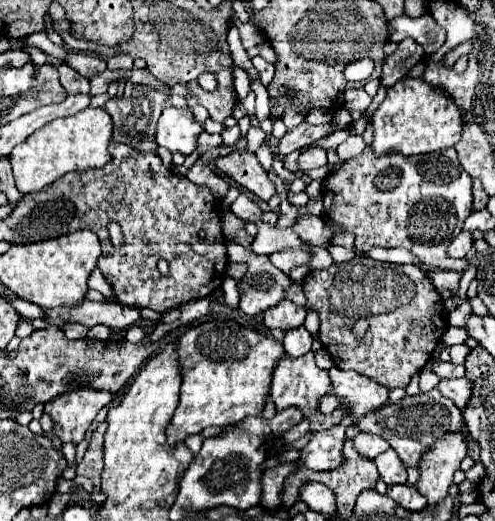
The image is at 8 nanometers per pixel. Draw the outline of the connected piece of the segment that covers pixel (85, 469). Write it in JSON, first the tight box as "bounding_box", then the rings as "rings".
{"bounding_box":[76,421,106,505],"rings":[[[106,421],[98,423],[96,431],[90,437],[88,451],[86,451],[84,459],[78,463],[78,469],[76,469],[76,475],[88,477],[92,481],[94,489],[90,493],[90,501],[94,505],[98,505],[98,503],[104,501],[104,495],[100,493],[100,471],[104,467],[104,463],[102,463],[102,441],[104,441],[104,433],[106,433]]]}

